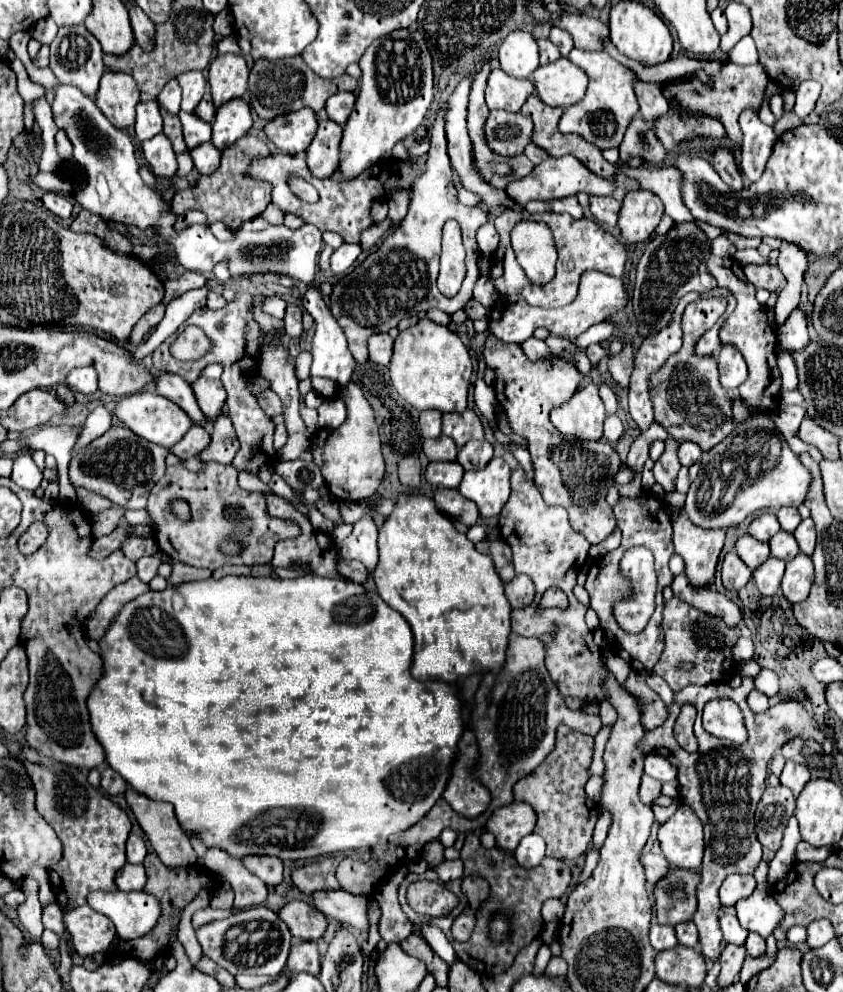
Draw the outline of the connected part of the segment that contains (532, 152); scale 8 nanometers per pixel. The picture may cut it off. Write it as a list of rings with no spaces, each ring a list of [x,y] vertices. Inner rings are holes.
[[[530,143],[530,145],[526,145],[526,151],[524,151],[524,155],[534,163],[534,165],[538,165],[538,161],[544,161],[546,157],[548,157],[548,153],[544,151],[544,149],[540,149],[538,145],[534,145],[534,143]]]

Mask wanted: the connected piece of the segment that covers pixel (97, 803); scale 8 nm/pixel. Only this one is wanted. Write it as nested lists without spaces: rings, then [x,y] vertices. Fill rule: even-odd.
[[[22,757],[16,759],[20,759],[22,765],[26,765],[26,773],[30,773],[38,813],[42,813],[46,823],[56,831],[64,847],[62,859],[48,869],[52,893],[60,907],[64,911],[80,907],[86,903],[86,895],[98,889],[116,891],[114,875],[126,863],[124,845],[132,827],[128,815],[100,789],[92,787],[82,769],[74,769],[58,761],[48,767],[30,763]]]

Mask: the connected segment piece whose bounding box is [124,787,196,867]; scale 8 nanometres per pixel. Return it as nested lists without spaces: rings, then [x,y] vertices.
[[[126,789],[124,793],[130,809],[134,811],[136,815],[136,821],[138,825],[142,827],[142,831],[146,833],[150,845],[154,847],[154,851],[158,853],[160,861],[166,865],[166,867],[186,867],[186,865],[194,865],[196,863],[196,851],[192,849],[190,841],[188,841],[188,835],[184,833],[184,829],[178,825],[178,819],[174,815],[174,809],[170,803],[164,803],[164,801],[150,801],[146,795],[138,793],[136,789]]]

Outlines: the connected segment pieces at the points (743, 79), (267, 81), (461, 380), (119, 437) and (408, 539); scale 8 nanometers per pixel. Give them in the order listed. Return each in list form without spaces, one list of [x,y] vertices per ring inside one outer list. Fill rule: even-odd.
[[[726,63],[722,67],[722,71],[720,71],[720,75],[714,77],[714,85],[712,85],[714,89],[702,85],[692,75],[676,79],[672,83],[666,83],[666,85],[662,85],[662,89],[666,89],[664,95],[670,101],[669,111],[680,110],[694,113],[702,111],[702,113],[708,113],[708,115],[712,115],[712,117],[722,121],[722,125],[724,125],[724,129],[728,133],[728,139],[731,142],[741,144],[743,135],[742,131],[740,131],[740,125],[738,125],[738,117],[740,117],[740,113],[746,107],[754,107],[754,109],[760,107],[766,83],[768,83],[768,73],[766,73],[766,69],[762,69],[760,63],[756,63],[756,65]]]
[[[288,57],[282,61],[256,61],[250,71],[248,81],[248,93],[250,93],[250,105],[256,111],[260,119],[274,119],[278,115],[286,115],[292,111],[298,111],[302,107],[310,107],[312,111],[324,109],[324,103],[330,95],[338,91],[356,91],[358,79],[350,75],[334,77],[334,79],[322,79],[314,75],[314,71],[302,61],[302,57]]]
[[[420,319],[416,327],[400,331],[396,341],[388,333],[372,335],[368,339],[368,349],[370,349],[370,361],[378,365],[388,365],[388,359],[392,355],[390,363],[392,383],[396,391],[402,395],[402,399],[406,399],[414,409],[418,411],[436,409],[442,413],[450,411],[462,413],[466,409],[472,361],[460,337],[452,333],[448,327],[438,325],[430,319]],[[392,343],[394,343],[394,355],[392,355]]]
[[[112,427],[78,453],[78,457],[68,467],[68,475],[74,487],[100,493],[118,507],[146,509],[150,489],[162,479],[162,473],[166,471],[166,455],[168,449],[150,445],[150,441],[142,441],[136,437],[136,433],[130,433],[130,429]]]
[[[400,493],[394,511],[378,529],[380,559],[374,569],[374,581],[380,597],[410,623],[414,633],[412,677],[458,683],[472,673],[502,669],[510,635],[510,603],[504,595],[504,583],[498,577],[488,555],[476,551],[466,535],[458,533],[452,521],[440,513],[432,497],[420,493]]]

